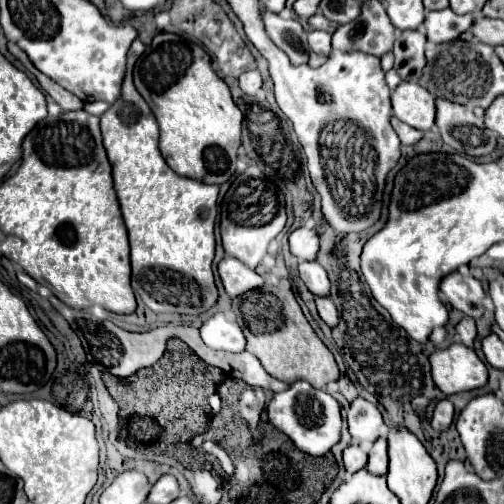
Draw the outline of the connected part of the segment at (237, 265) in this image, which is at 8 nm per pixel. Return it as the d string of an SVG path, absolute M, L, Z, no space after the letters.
M224 257L218 263L218 275L220 275L222 283L224 283L226 293L232 299L262 285L262 279L254 269L246 267L242 261L232 259L232 257Z

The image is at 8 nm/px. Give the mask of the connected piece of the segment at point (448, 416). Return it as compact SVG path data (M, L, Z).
M448 399L440 401L440 403L436 405L434 413L432 413L432 427L434 427L436 431L444 431L444 429L448 429L450 423L452 423L452 415L454 415L454 407L452 407L452 403L450 403Z

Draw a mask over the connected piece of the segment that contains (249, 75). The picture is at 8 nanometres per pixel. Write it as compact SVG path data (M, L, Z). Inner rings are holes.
M246 71L240 75L238 81L240 81L240 89L248 95L256 95L258 89L262 87L262 77L258 71Z

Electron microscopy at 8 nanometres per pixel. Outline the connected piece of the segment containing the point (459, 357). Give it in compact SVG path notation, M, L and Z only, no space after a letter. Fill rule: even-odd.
M454 343L442 351L434 351L430 355L430 367L436 387L446 397L480 389L488 381L486 365L478 359L474 349L460 343Z

